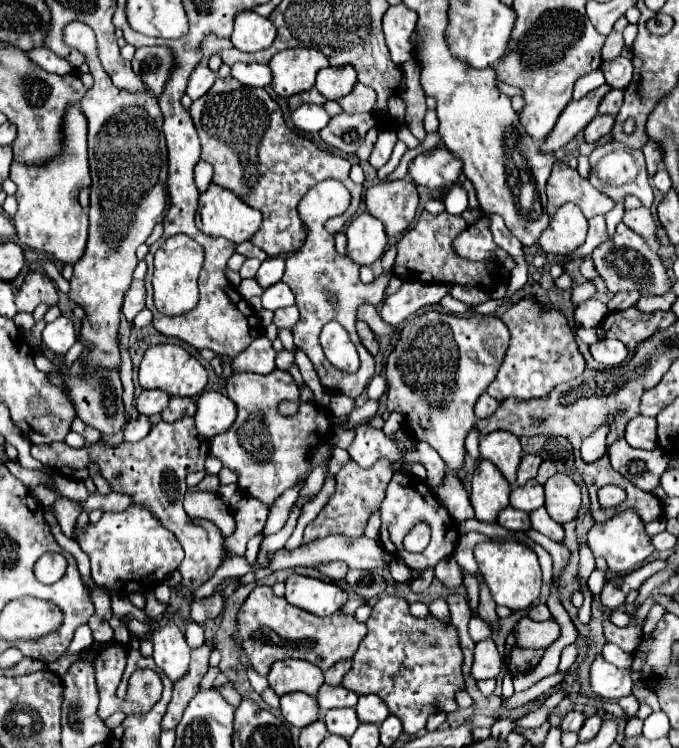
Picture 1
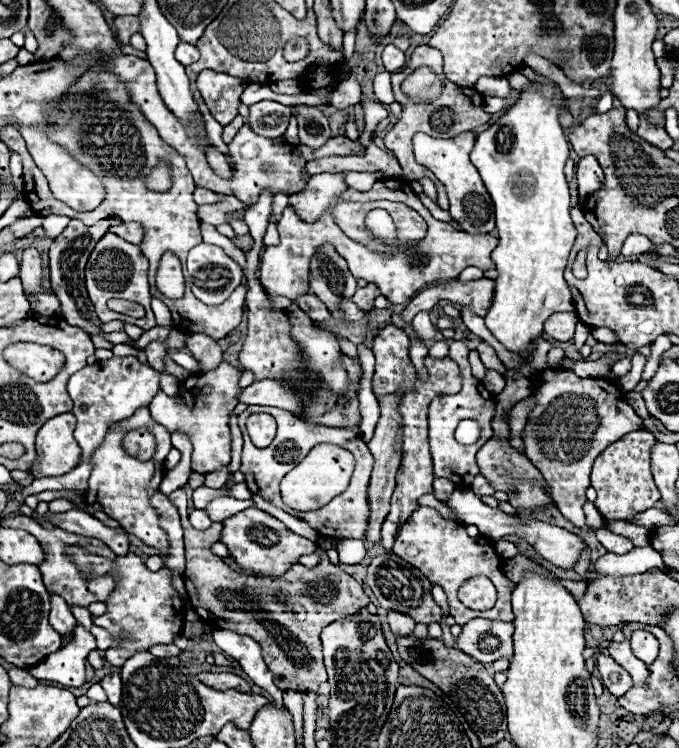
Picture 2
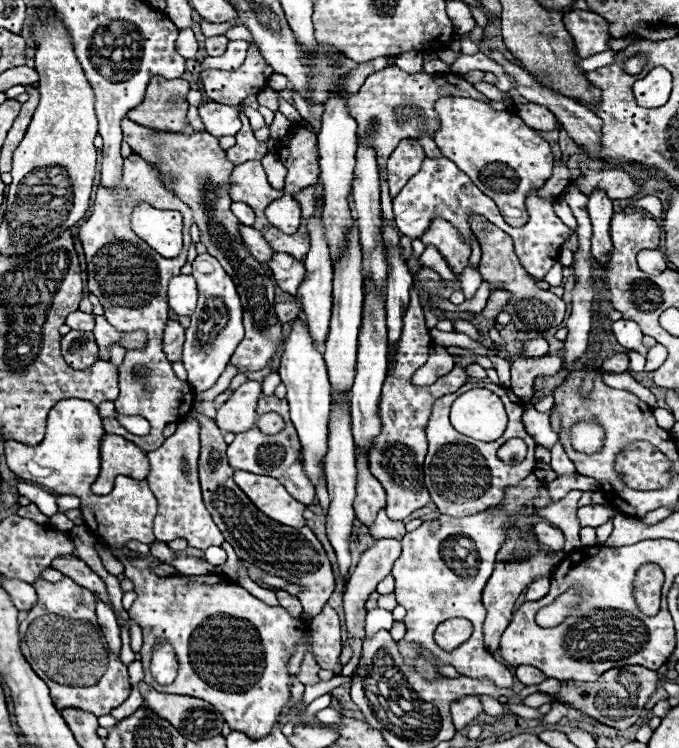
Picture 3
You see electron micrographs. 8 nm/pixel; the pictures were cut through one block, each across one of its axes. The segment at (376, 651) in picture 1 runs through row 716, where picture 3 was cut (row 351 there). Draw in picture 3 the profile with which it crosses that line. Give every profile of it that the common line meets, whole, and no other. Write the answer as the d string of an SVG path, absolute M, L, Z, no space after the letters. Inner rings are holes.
M412 290L410 306L404 312L404 326L402 326L402 336L398 342L396 360L390 366L388 376L384 380L384 388L382 388L382 400L380 400L382 432L380 436L372 440L372 450L370 450L370 472L386 488L386 494L388 494L386 514L390 518L406 518L414 510L424 508L430 502L428 490L424 488L424 474L422 474L422 462L428 450L426 424L428 424L434 402L448 392L456 392L466 382L466 370L456 366L450 374L446 374L446 378L436 380L428 388L416 388L412 384L412 374L416 372L416 368L420 368L426 362L428 348L432 344L434 342L424 324L424 312L422 312L418 294Z

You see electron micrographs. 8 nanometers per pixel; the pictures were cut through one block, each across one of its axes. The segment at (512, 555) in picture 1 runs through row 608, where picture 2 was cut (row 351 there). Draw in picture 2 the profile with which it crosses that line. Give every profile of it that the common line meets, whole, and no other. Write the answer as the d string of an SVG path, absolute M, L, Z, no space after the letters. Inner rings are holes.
M536 72L536 80L530 80L530 88L520 90L516 104L512 104L486 132L478 134L476 146L470 154L472 164L478 168L492 200L496 214L496 228L500 244L492 252L492 260L496 262L498 278L496 278L496 294L492 308L486 314L488 330L514 354L526 358L528 344L542 334L542 326L552 312L574 312L572 294L562 278L566 268L576 228L570 220L570 190L564 178L564 164L570 154L570 144L560 126L560 110L570 106L570 98L566 98L558 84L550 78ZM552 98L560 98L560 104L554 104Z

